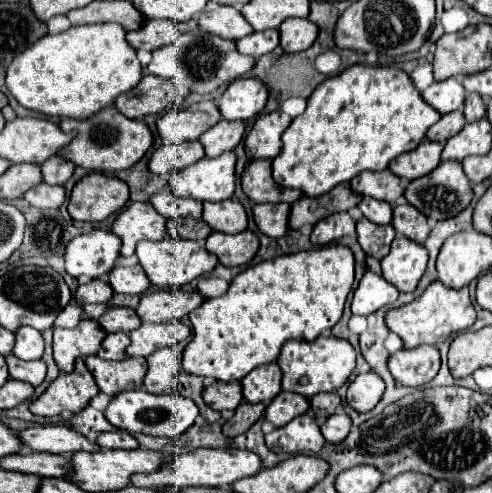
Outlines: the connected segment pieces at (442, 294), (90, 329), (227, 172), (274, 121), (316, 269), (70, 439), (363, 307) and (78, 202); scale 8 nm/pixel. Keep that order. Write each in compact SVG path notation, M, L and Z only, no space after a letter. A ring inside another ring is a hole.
M434 281L418 299L398 309L390 309L386 313L386 325L392 333L396 333L406 349L414 349L418 345L440 345L448 339L448 335L466 331L476 321L476 309L470 301L468 289L448 289L440 281Z
M84 319L76 329L54 327L54 361L60 371L72 373L78 357L96 355L106 331L94 319Z
M232 151L214 159L200 159L188 169L176 171L172 189L178 197L192 197L200 201L224 201L234 195L236 155Z
M282 111L260 115L246 137L248 159L274 159L282 153L282 133L290 125L290 117Z
M338 243L314 251L274 257L270 261L252 265L232 279L230 289L224 295L206 299L198 309L188 315L194 327L194 337L184 351L184 369L192 375L214 377L216 381L240 381L254 367L276 361L286 341L314 341L324 329L332 329L342 317L342 309L352 285L354 253L350 251L350 247Z
M36 425L18 433L20 441L32 451L68 455L76 451L98 451L96 443L90 443L78 431L64 425Z
M366 271L362 277L358 289L352 297L352 313L368 317L370 313L382 309L384 305L390 305L398 299L398 291L380 275L374 275L372 271Z
M104 173L84 175L72 189L68 213L74 221L104 221L128 201L128 185Z

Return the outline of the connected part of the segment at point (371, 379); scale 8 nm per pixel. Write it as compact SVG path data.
M362 373L348 385L346 401L358 413L366 413L376 407L376 403L382 399L382 393L384 393L382 377L376 373Z

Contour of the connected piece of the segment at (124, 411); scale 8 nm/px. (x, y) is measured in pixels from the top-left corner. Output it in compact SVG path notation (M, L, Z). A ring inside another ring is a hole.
M130 389L112 397L108 409L104 411L106 419L128 433L146 433L146 435L162 435L162 437L180 437L188 427L194 425L198 417L198 407L192 399L186 399L176 393L152 395L144 389Z

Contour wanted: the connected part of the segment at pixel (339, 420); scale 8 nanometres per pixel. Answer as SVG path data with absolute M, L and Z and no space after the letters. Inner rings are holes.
M346 413L344 415L332 415L322 425L322 435L332 445L344 441L344 437L348 437L348 433L350 433L350 417Z

